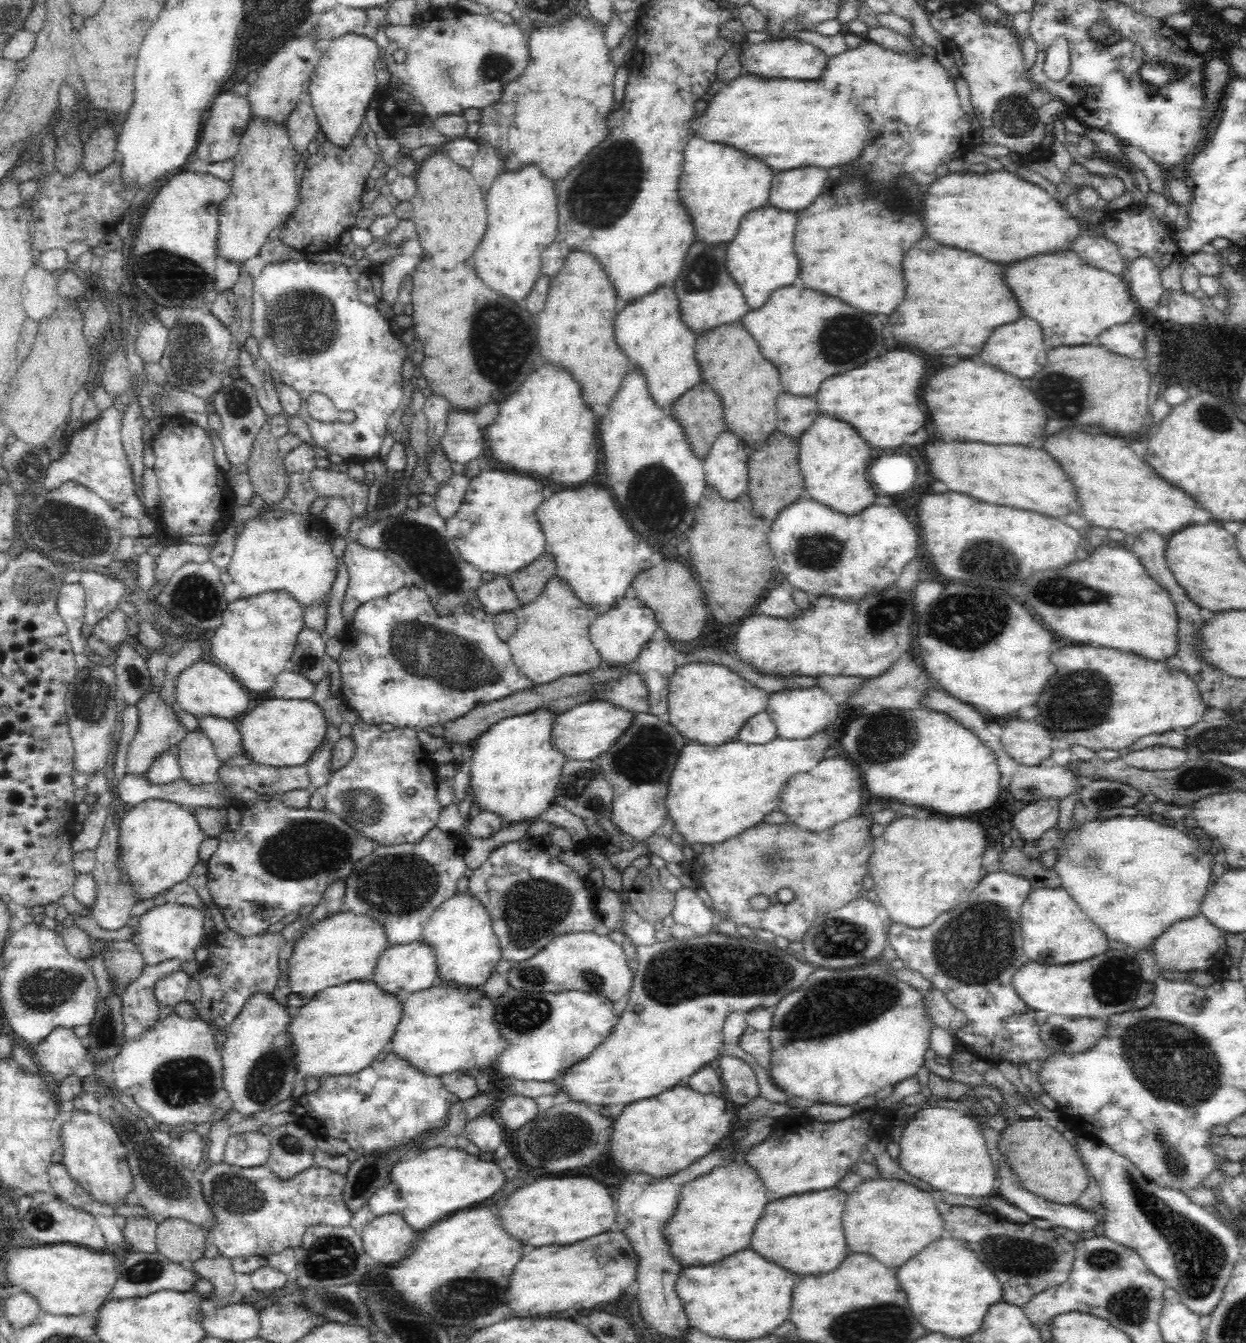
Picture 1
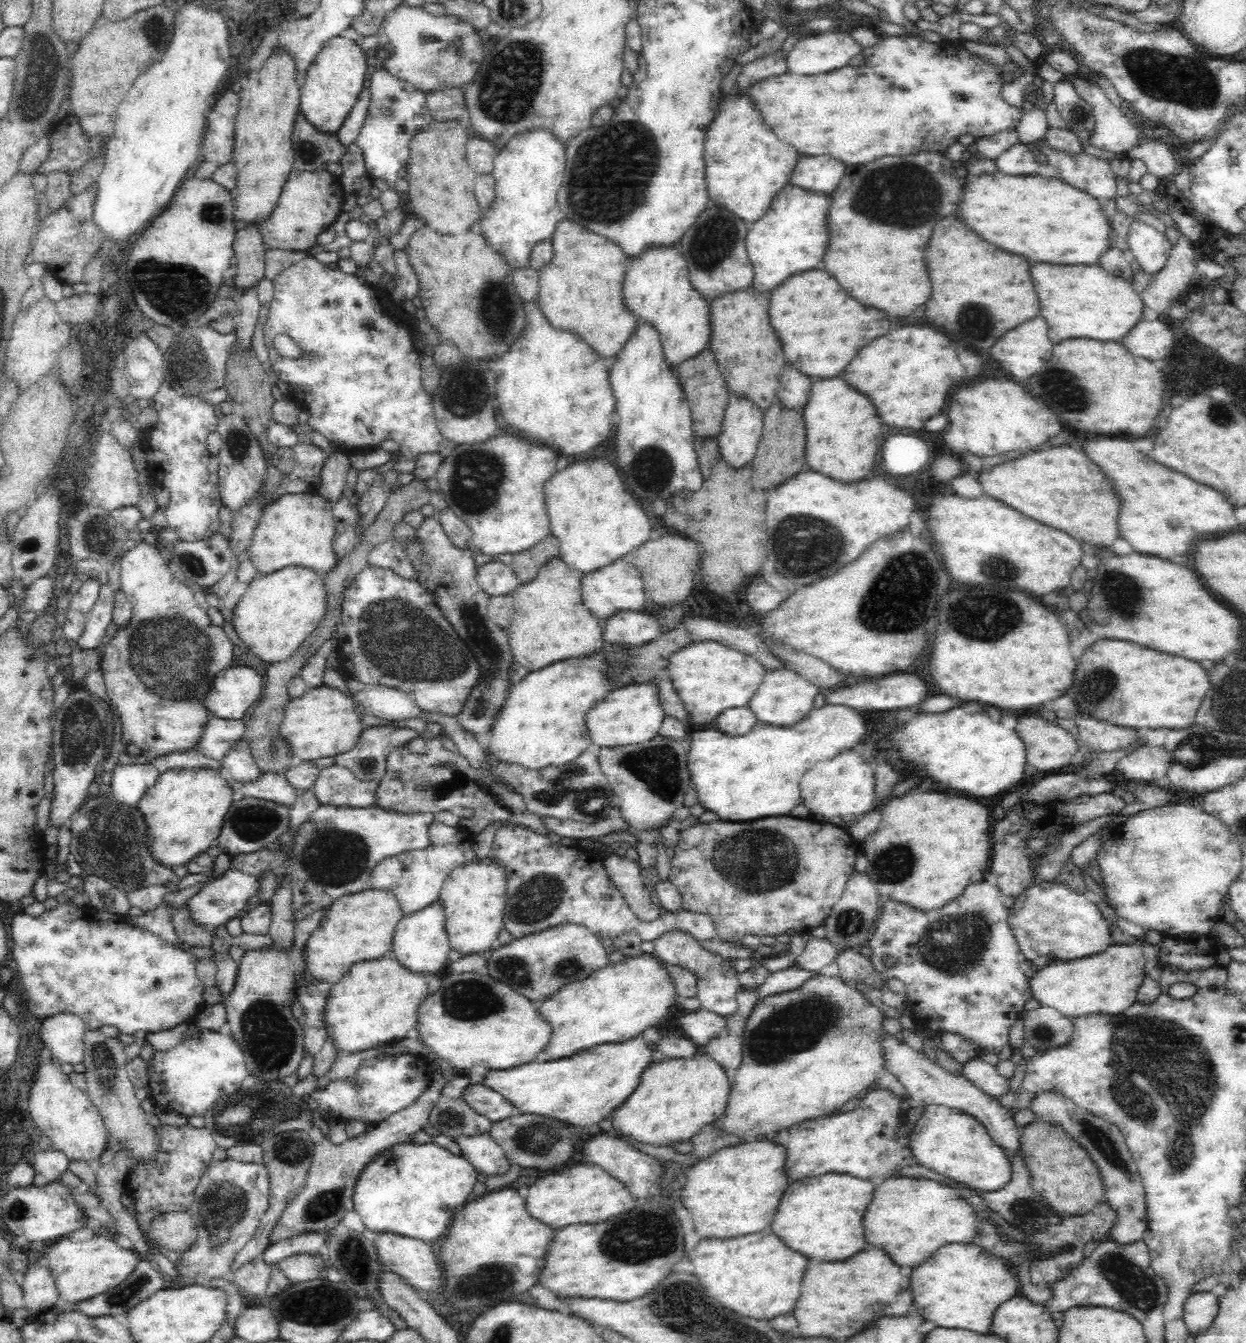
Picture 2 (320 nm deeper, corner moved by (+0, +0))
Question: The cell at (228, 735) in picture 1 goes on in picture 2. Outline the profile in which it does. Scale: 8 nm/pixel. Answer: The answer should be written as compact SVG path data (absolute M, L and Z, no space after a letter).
M244 736L240 737L221 758L222 770L219 776L226 782L248 782L258 778L262 772L251 754L251 747Z

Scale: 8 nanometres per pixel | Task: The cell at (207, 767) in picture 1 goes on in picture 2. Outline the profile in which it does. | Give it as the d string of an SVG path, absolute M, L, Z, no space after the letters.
M211 716L206 722L202 736L198 739L195 748L197 751L220 761L228 752L231 744L245 734L243 720L225 720Z

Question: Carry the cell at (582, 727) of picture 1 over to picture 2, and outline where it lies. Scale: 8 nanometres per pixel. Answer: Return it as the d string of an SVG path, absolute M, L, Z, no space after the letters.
M654 680L644 684L630 684L627 687L612 689L606 696L602 697L592 708L588 709L584 716L585 731L589 734L590 744L604 748L616 748L619 746L642 744L652 740L659 734L659 728L666 716L660 708L657 699Z

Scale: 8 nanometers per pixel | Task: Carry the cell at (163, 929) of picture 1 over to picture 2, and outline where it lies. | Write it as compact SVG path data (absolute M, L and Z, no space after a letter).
M230 868L215 879L208 881L194 896L187 899L184 905L188 910L188 918L198 926L216 929L237 917L237 913L248 906L248 900L256 895L259 884L260 882L253 876Z

